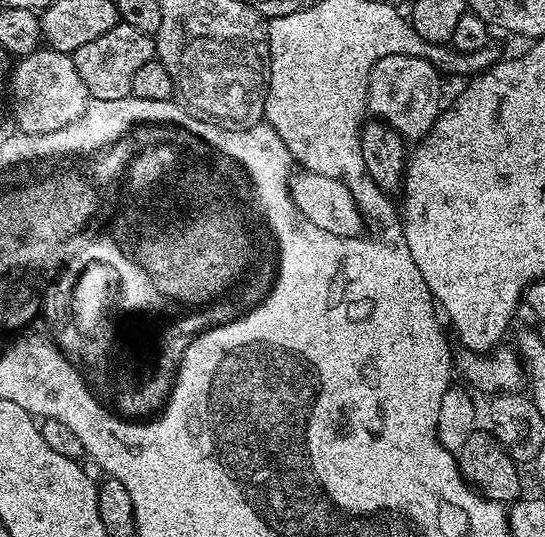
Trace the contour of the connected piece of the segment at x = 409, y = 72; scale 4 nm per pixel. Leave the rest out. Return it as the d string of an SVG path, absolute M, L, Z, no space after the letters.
M393 52L384 58L376 58L367 77L367 109L378 121L389 123L404 140L424 138L441 113L439 101L443 98L443 86L439 78L441 74L437 67L415 52Z

